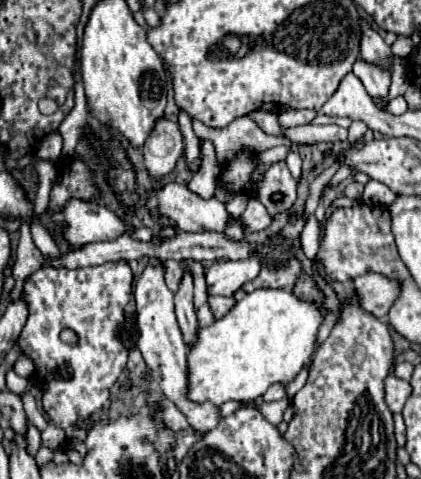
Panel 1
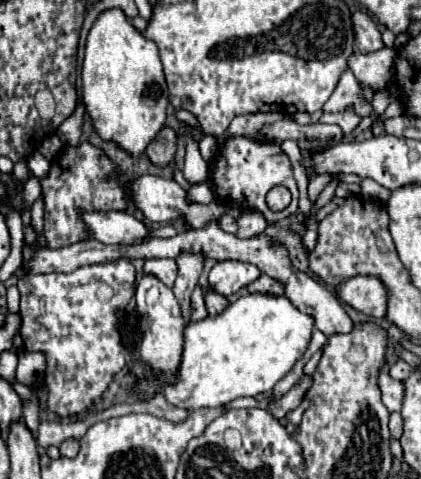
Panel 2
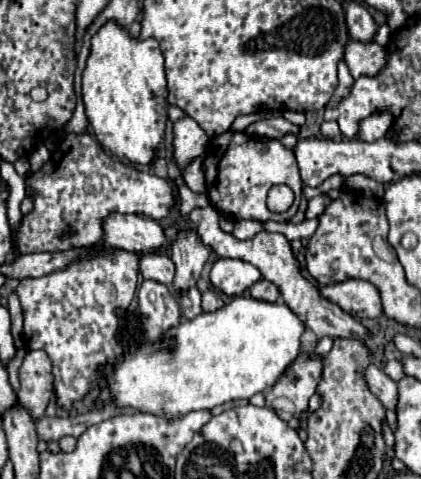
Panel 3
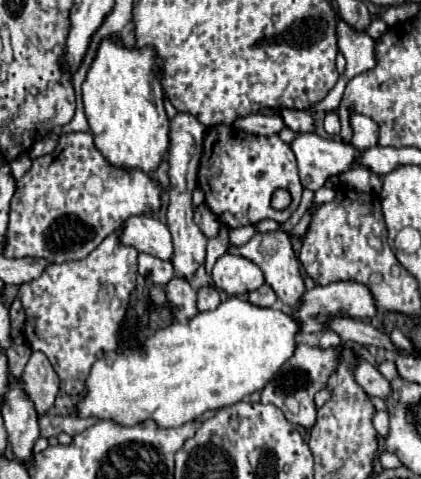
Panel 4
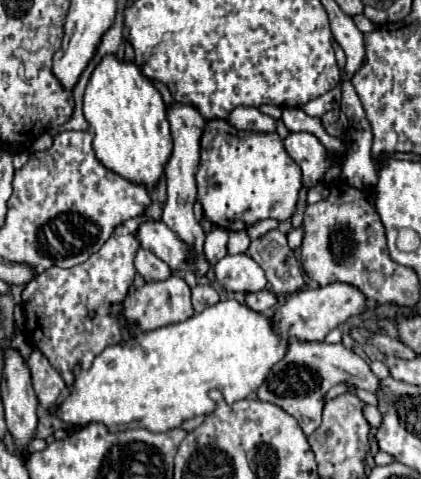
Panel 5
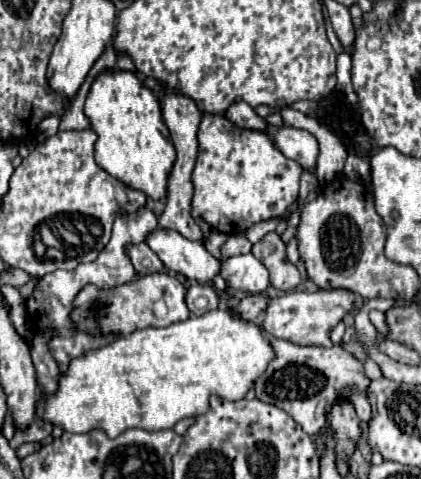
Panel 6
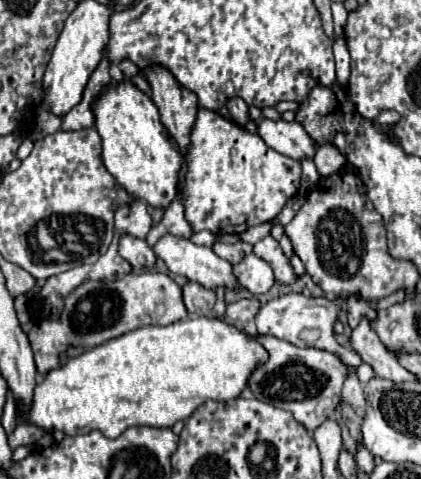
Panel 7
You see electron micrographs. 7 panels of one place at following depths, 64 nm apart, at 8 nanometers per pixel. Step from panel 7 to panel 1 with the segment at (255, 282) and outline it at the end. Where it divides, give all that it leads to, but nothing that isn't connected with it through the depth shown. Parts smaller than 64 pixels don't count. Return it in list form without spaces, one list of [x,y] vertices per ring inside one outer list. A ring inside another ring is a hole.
[[[216,260],[210,270],[206,270],[206,286],[210,296],[232,296],[244,282],[256,278],[260,272],[260,260]]]

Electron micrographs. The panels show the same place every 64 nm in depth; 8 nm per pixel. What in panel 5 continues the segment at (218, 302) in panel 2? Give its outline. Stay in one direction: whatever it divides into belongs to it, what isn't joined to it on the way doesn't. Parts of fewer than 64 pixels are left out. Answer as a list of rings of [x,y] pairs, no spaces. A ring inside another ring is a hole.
[[[196,286],[192,290],[192,306],[194,312],[202,312],[206,306],[218,304],[218,292],[212,286]]]

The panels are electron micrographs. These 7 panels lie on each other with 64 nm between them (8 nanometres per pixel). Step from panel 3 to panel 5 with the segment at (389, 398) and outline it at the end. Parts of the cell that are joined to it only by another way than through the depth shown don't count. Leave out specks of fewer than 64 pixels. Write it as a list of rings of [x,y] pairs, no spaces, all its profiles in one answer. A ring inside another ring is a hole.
[[[296,338],[290,340],[286,356],[270,370],[268,378],[258,390],[258,398],[262,402],[272,402],[286,410],[290,416],[294,416],[304,430],[306,436],[310,436],[322,420],[322,408],[324,408],[324,394],[338,382],[354,384],[356,388],[368,390],[376,394],[376,388],[380,388],[380,378],[370,370],[370,366],[352,350],[344,348],[342,344],[324,344],[324,342],[300,342]]]

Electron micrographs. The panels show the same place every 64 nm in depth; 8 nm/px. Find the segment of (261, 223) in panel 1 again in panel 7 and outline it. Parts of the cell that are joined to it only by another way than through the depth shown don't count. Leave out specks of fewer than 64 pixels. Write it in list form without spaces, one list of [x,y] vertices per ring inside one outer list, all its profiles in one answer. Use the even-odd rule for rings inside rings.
[[[238,240],[236,244],[216,242],[216,244],[214,244],[214,252],[216,252],[220,258],[224,258],[224,260],[228,260],[228,262],[234,264],[234,262],[240,262],[244,256],[252,254],[252,244],[242,242],[242,240]]]

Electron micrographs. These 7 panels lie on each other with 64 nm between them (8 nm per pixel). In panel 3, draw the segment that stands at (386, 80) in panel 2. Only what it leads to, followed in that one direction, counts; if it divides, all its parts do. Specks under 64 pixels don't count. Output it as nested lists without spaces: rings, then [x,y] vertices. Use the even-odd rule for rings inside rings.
[[[350,40],[346,44],[346,64],[352,72],[354,78],[360,78],[360,76],[378,76],[380,68],[384,68],[386,64],[386,48],[376,44],[376,42],[368,42],[368,44],[362,44],[362,42],[356,42],[356,40]]]

